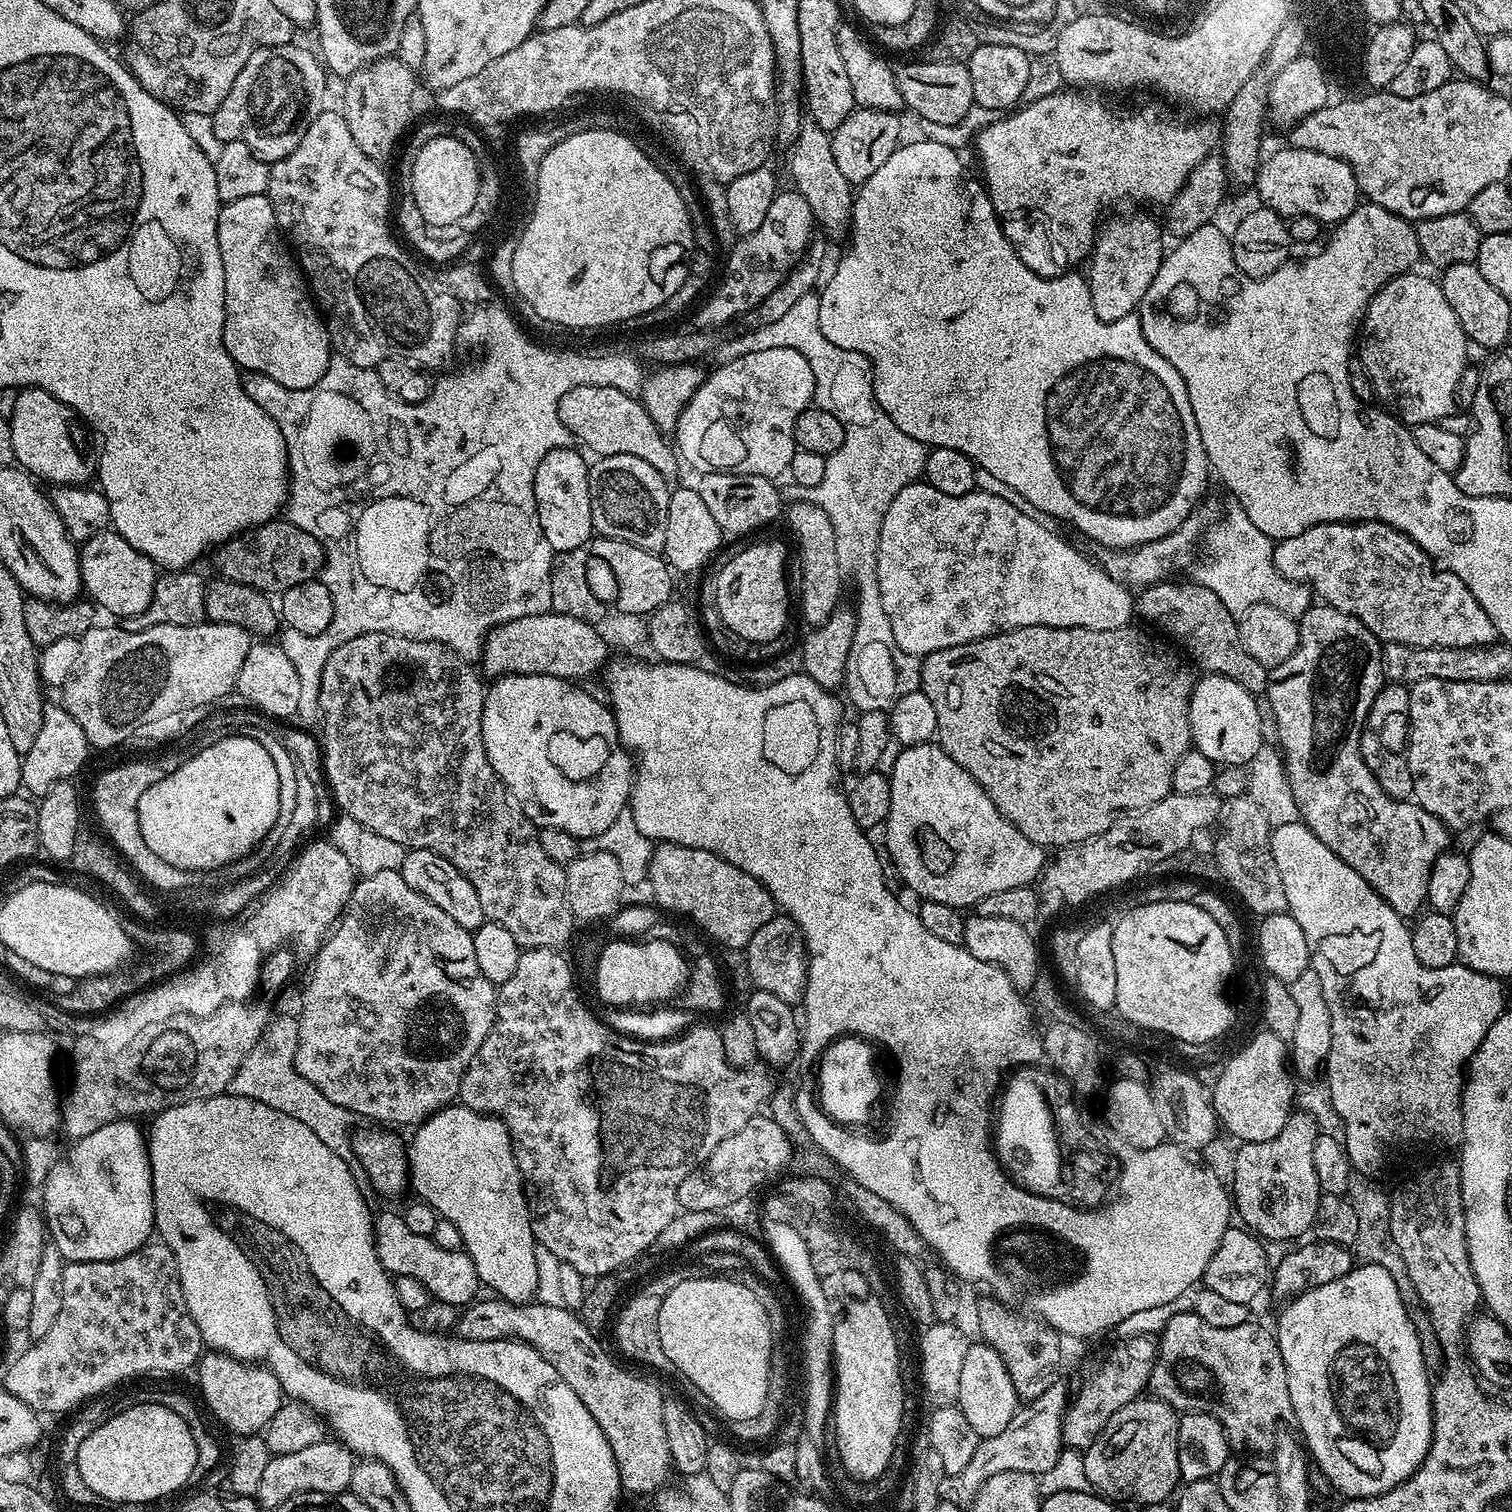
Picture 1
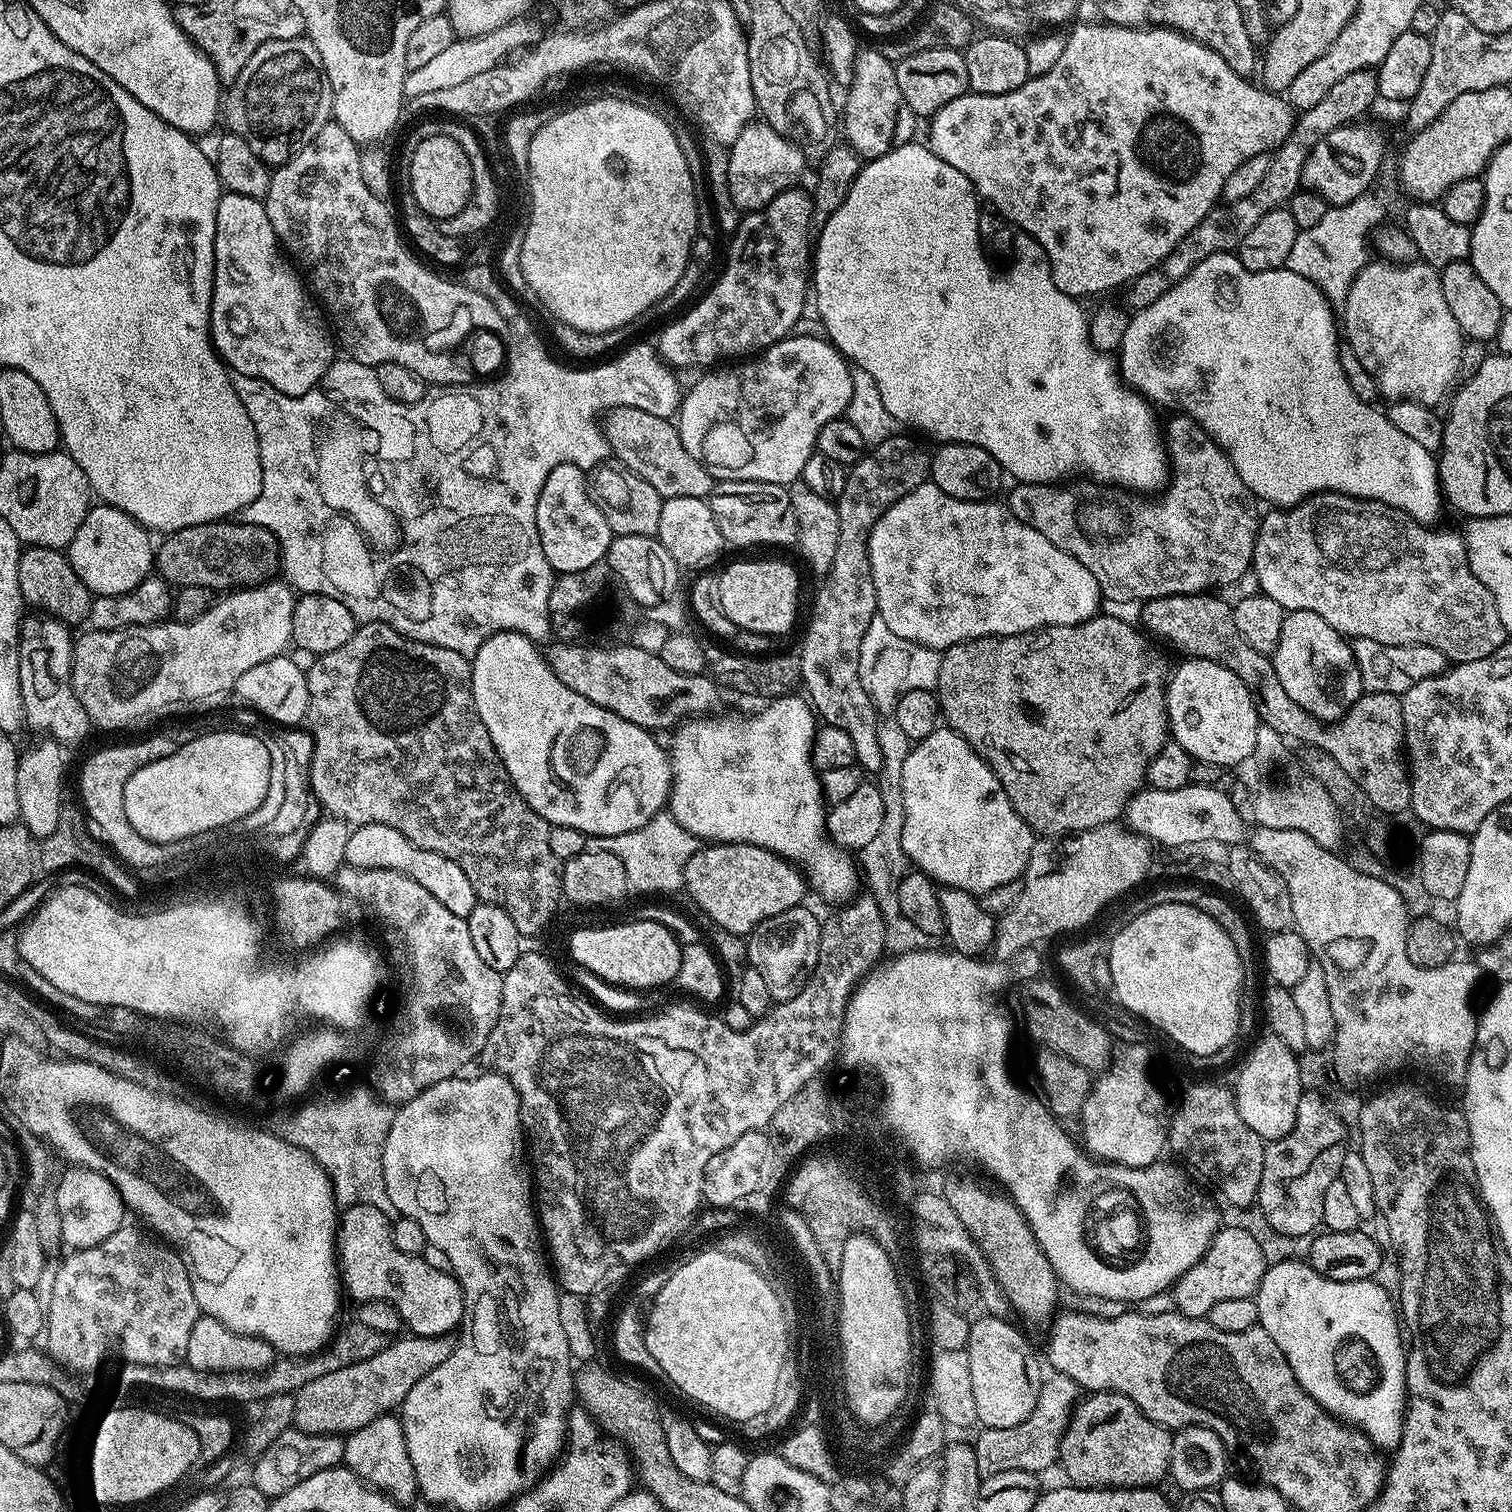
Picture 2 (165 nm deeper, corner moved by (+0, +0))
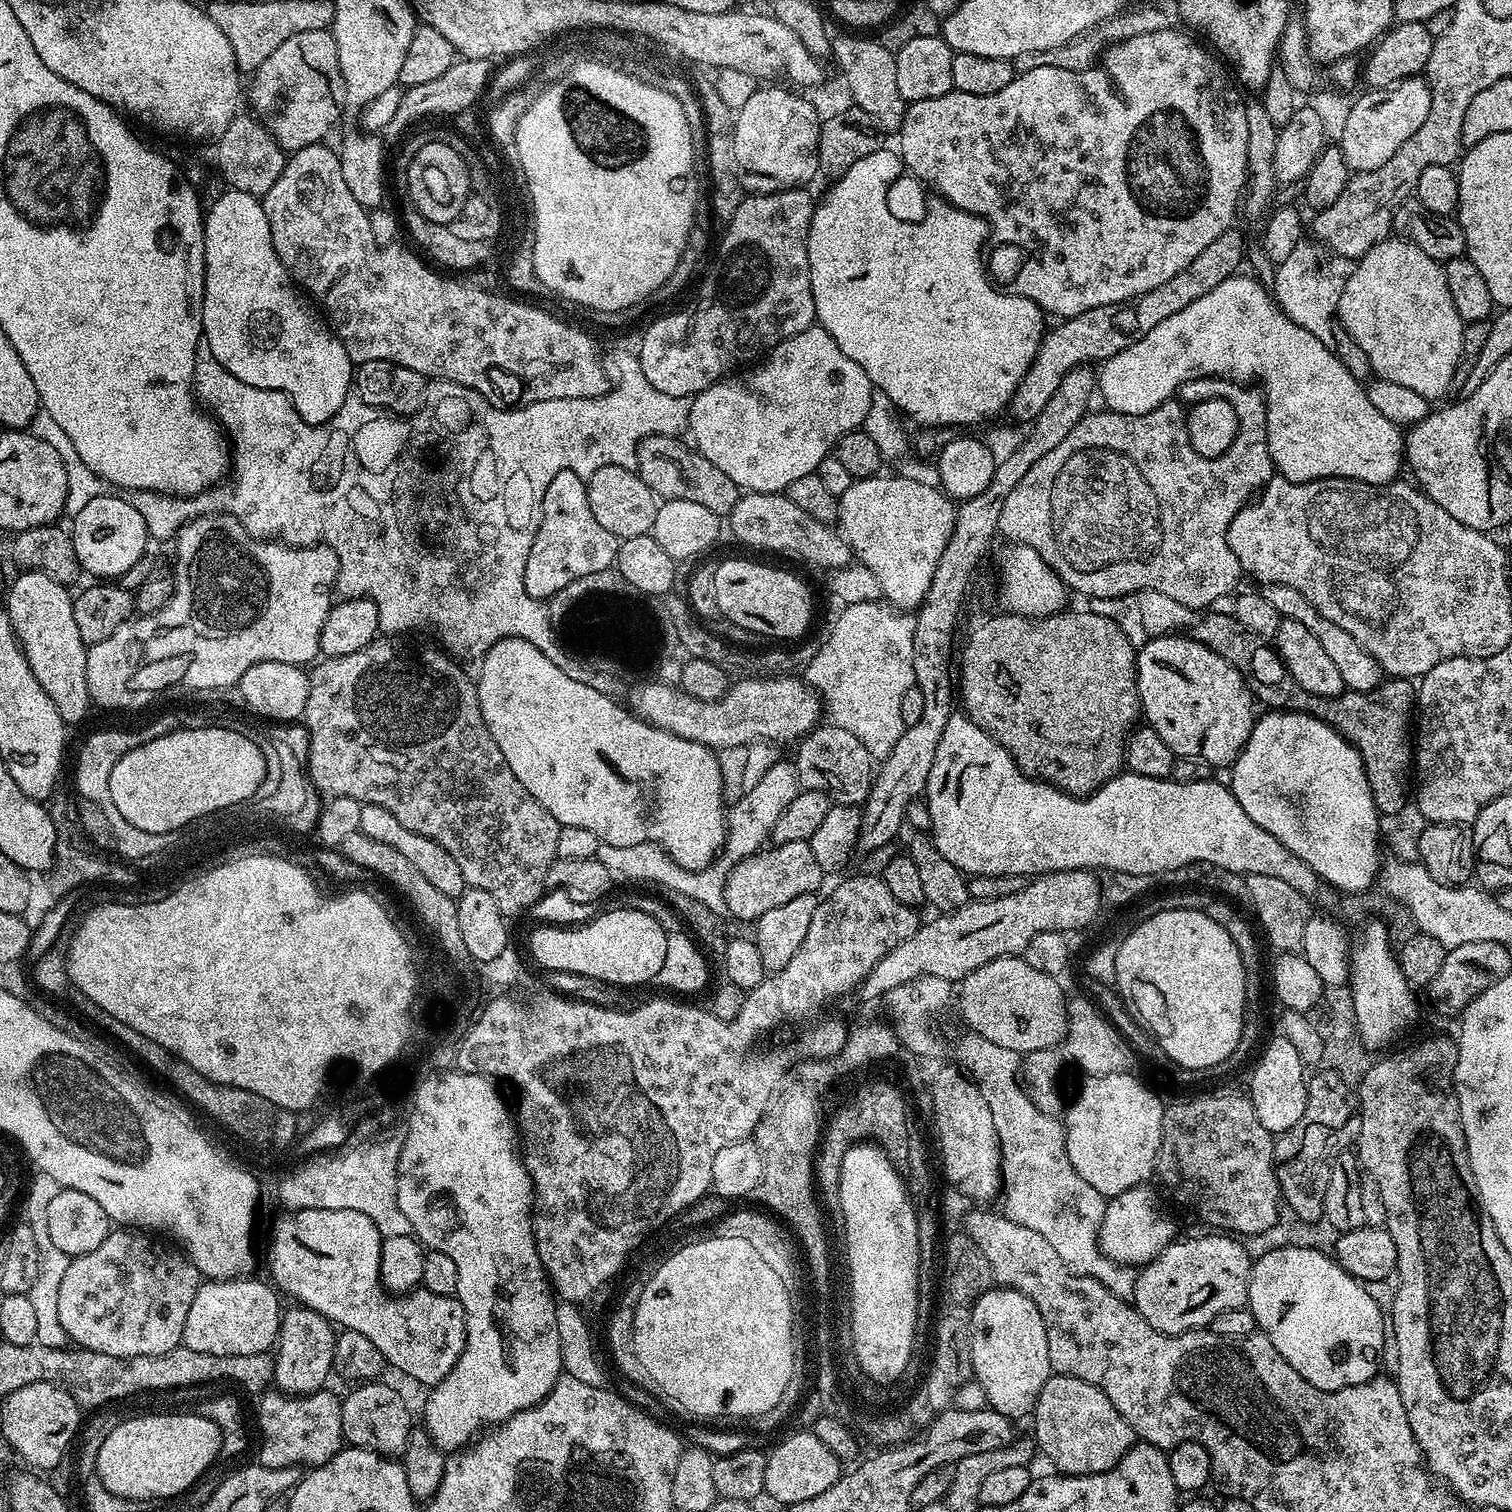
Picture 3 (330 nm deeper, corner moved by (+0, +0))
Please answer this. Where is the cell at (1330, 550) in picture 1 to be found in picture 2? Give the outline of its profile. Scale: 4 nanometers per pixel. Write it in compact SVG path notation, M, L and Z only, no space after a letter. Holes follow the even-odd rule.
M1318 492L1287 511L1268 510L1263 513L1252 555L1251 571L1254 576L1256 572L1256 580L1260 583L1259 591L1263 595L1274 598L1278 606L1282 606L1288 612L1310 610L1318 614L1318 618L1326 618L1326 622L1330 622L1330 626L1334 626L1334 630L1338 630L1345 637L1374 638L1374 642L1383 644L1434 646L1434 650L1442 650L1442 654L1446 654L1449 661L1456 664L1474 662L1478 658L1486 658L1494 654L1494 650L1498 650L1506 643L1502 618L1498 618L1498 606L1494 602L1494 594L1490 594L1490 590L1486 590L1486 586L1478 582L1474 570L1470 570L1468 548L1464 545L1463 535L1459 531L1443 532L1436 527L1419 524L1410 514L1377 500L1364 500L1361 496L1347 496L1342 492Z

